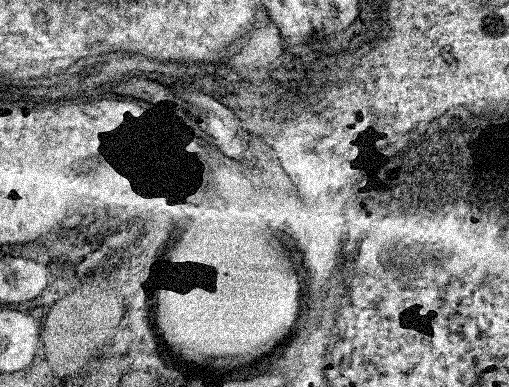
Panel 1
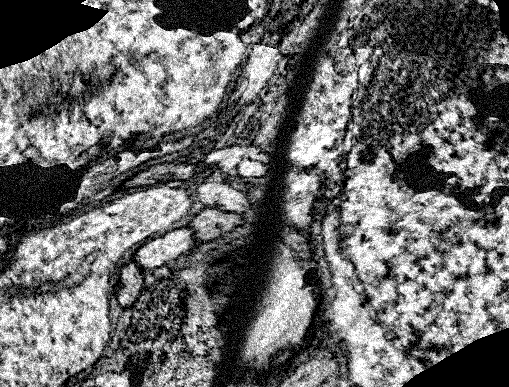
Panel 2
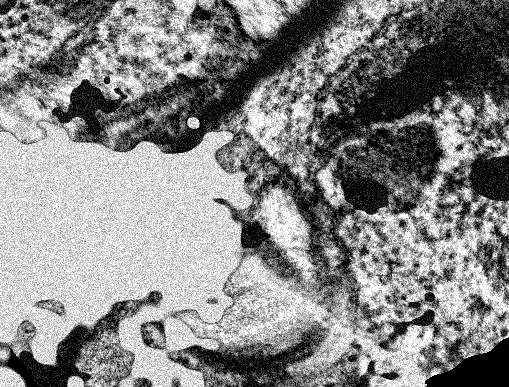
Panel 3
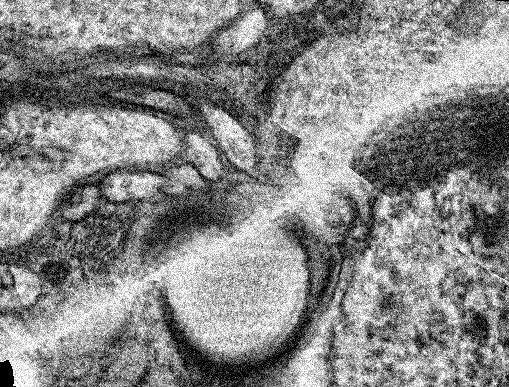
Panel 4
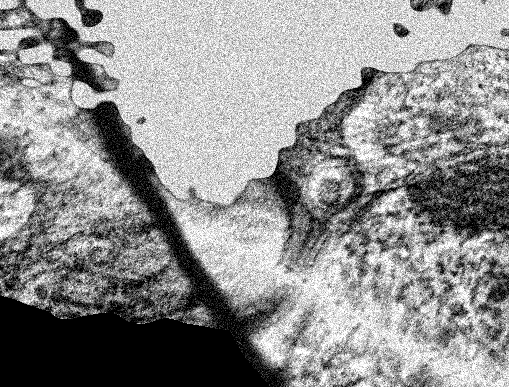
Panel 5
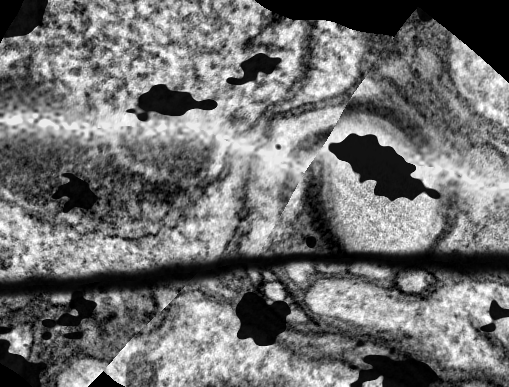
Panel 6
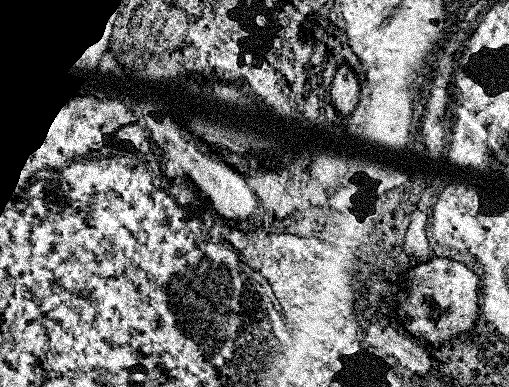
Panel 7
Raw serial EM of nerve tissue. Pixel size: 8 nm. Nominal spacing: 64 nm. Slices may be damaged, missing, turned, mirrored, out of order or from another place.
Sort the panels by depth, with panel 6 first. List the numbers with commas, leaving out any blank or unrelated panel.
6, 7, 3, 1, 2, 4, 5

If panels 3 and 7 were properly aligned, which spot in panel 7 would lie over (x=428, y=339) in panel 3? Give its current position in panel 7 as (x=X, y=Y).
(x=82, y=195)

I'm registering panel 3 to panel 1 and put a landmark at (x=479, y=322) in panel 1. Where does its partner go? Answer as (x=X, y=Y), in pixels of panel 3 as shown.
(x=492, y=215)

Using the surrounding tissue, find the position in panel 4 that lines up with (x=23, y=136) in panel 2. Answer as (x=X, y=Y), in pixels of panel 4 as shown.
(x=56, y=14)

